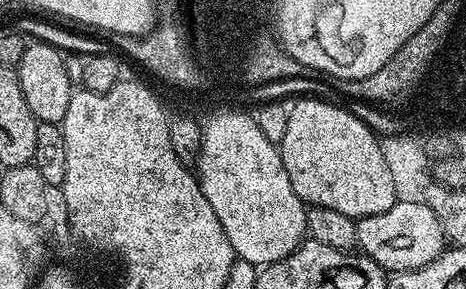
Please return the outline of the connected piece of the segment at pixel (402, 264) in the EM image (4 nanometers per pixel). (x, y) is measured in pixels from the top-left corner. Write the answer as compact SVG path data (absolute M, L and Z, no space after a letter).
M398 201L386 213L374 213L374 217L355 222L356 247L389 273L418 269L437 259L446 247L442 225L424 202Z

